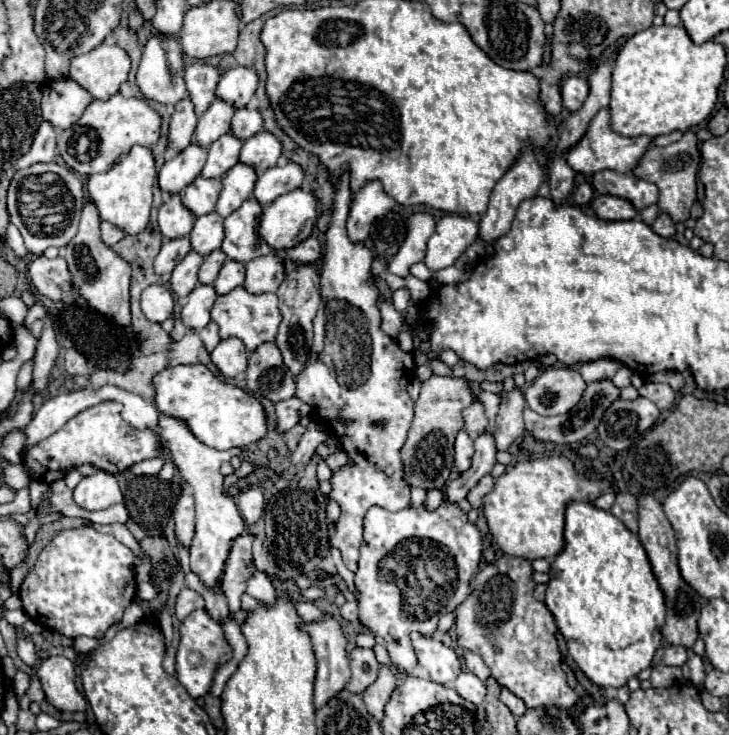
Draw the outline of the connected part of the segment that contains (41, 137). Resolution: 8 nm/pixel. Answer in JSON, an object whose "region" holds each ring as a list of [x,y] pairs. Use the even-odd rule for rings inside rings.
{"region":[[[44,121],[32,141],[30,151],[16,161],[14,169],[26,169],[38,161],[54,161],[54,155],[56,155],[56,129]]]}

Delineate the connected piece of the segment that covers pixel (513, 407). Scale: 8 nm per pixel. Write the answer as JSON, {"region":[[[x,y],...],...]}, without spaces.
{"region":[[[514,385],[512,391],[502,393],[502,403],[500,403],[500,411],[496,415],[496,431],[494,431],[496,449],[506,451],[516,437],[524,435],[524,431],[526,431],[524,417],[522,417],[524,407],[526,407],[526,401],[524,401],[522,387]]]}

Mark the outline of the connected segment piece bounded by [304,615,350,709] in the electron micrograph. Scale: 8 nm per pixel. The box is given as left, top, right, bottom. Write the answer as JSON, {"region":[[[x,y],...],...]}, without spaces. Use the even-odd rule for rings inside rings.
{"region":[[[328,615],[322,623],[306,623],[304,629],[312,637],[316,661],[318,661],[314,705],[316,709],[322,709],[350,681],[350,667],[348,667],[348,657],[346,657],[346,637],[340,625]]]}

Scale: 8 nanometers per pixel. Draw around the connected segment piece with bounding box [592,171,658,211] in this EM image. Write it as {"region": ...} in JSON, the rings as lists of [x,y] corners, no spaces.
{"region":[[[600,171],[594,175],[592,185],[600,195],[616,195],[628,199],[638,211],[658,201],[658,187],[654,183],[648,183],[628,173]]]}

